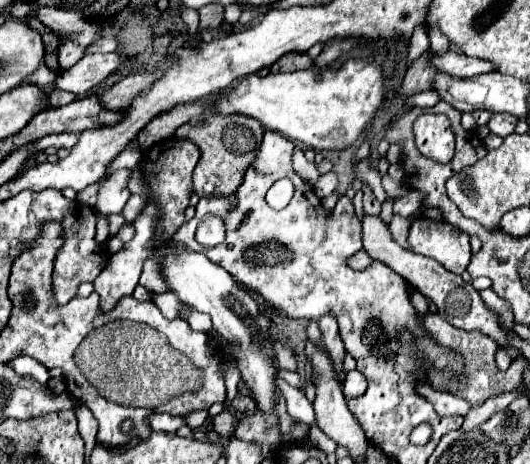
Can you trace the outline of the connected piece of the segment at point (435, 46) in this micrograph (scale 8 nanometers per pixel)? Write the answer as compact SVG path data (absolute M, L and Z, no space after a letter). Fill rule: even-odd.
M431 27L428 29L428 35L430 40L430 50L433 54L443 55L450 49L450 44L448 39L438 27Z

